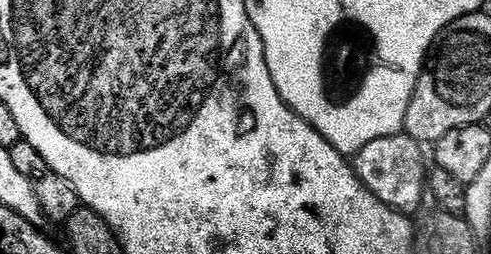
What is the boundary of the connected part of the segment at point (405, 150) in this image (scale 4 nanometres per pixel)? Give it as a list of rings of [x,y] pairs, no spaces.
[[[405,131],[393,133],[384,139],[372,139],[368,147],[353,154],[354,174],[361,179],[364,187],[376,195],[388,207],[399,213],[409,214],[428,193],[428,157],[422,154],[423,142],[412,139]]]

